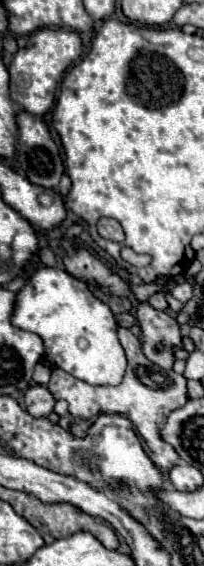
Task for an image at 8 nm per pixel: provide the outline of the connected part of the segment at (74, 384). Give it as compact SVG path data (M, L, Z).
M118 328L118 338L120 344L128 356L128 368L126 368L126 376L122 380L122 384L118 386L90 386L70 374L66 374L64 370L54 368L52 370L52 378L48 382L48 390L54 394L56 400L66 400L68 402L68 410L76 420L80 418L90 418L90 416L98 416L100 412L106 414L128 414L128 418L134 424L136 434L146 442L146 446L150 448L150 458L152 462L162 468L162 470L170 470L180 462L180 456L176 454L176 450L160 436L160 428L166 424L166 418L172 410L176 410L178 406L184 406L188 402L188 380L182 374L176 374L172 370L164 370L158 364L150 362L144 352L142 352L142 342L140 338L136 338L132 334L132 330L128 328Z

